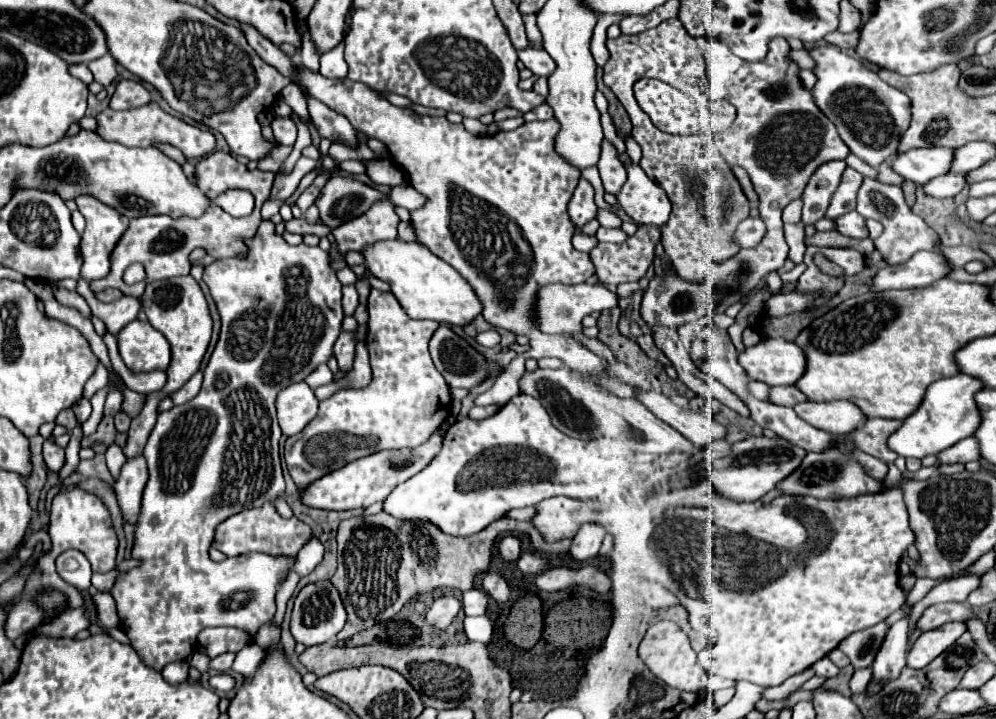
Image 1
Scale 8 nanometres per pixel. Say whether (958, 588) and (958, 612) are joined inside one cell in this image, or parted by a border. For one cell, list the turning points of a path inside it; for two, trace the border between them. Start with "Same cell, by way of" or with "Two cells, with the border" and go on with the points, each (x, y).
Two cells, with the border (916, 629), (916, 622), (918, 621), (918, 618), (921, 617), (923, 611), (927, 607), (942, 602), (961, 602), (962, 604), (966, 604)

